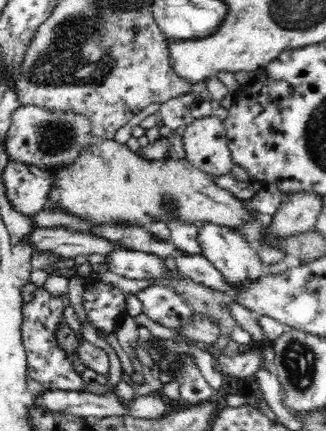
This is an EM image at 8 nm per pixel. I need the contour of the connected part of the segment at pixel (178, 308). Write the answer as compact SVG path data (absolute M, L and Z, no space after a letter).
M153 285L138 291L135 296L143 303L143 314L169 329L180 328L195 316L172 288Z

